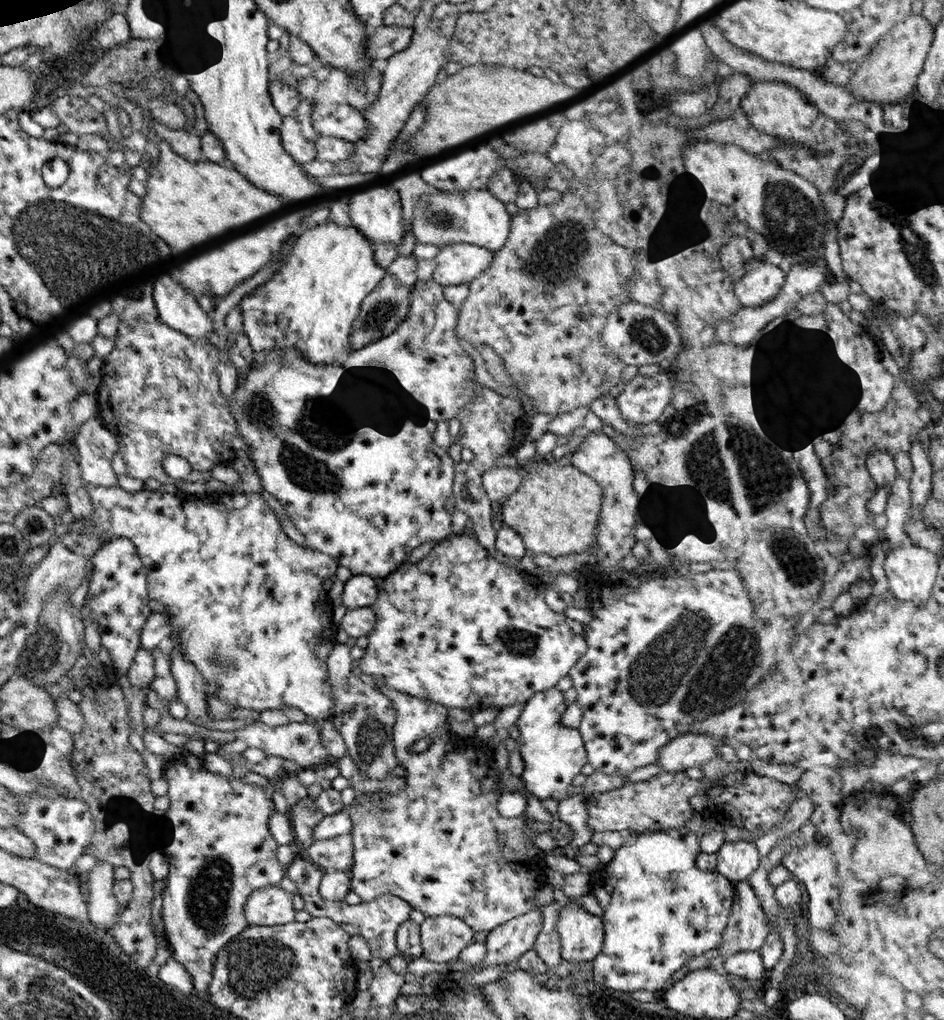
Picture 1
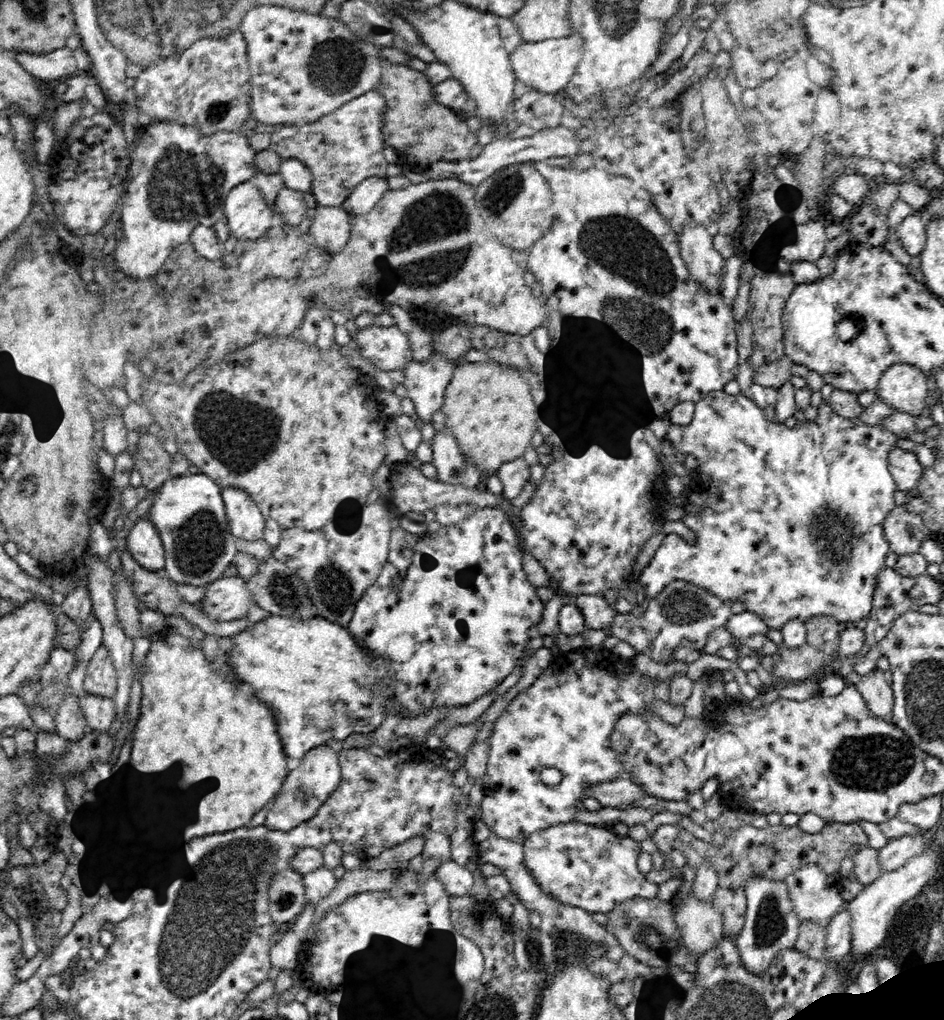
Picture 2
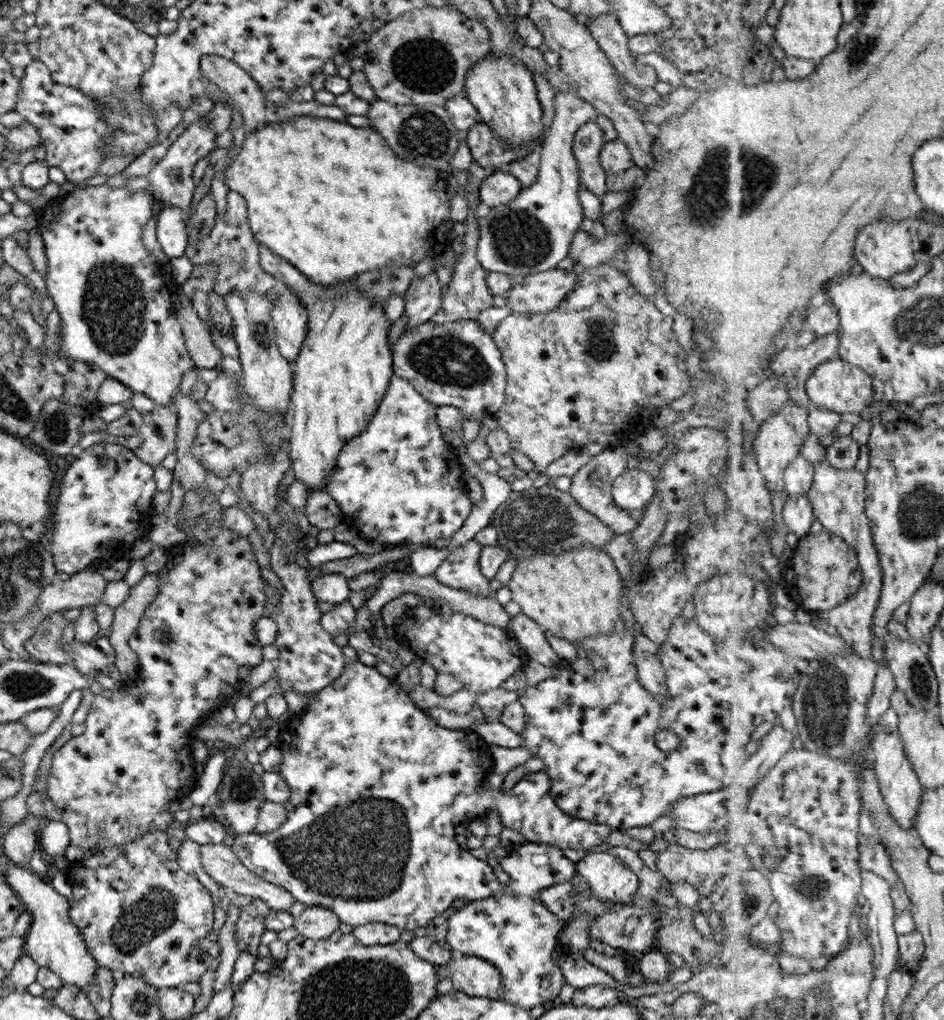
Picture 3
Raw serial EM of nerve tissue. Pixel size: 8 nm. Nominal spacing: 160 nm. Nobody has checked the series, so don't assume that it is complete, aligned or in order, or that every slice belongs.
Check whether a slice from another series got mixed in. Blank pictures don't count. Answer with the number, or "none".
none

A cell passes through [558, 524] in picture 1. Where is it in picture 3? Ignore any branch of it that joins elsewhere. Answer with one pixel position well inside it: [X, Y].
[576, 595]

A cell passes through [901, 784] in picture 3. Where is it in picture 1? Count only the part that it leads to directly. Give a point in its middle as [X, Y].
[911, 570]

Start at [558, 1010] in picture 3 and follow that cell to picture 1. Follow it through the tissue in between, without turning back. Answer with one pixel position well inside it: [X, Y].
[705, 994]

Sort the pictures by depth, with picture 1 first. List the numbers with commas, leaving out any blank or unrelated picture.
1, 2, 3

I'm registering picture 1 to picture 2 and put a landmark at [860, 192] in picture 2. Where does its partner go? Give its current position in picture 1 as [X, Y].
[779, 904]

